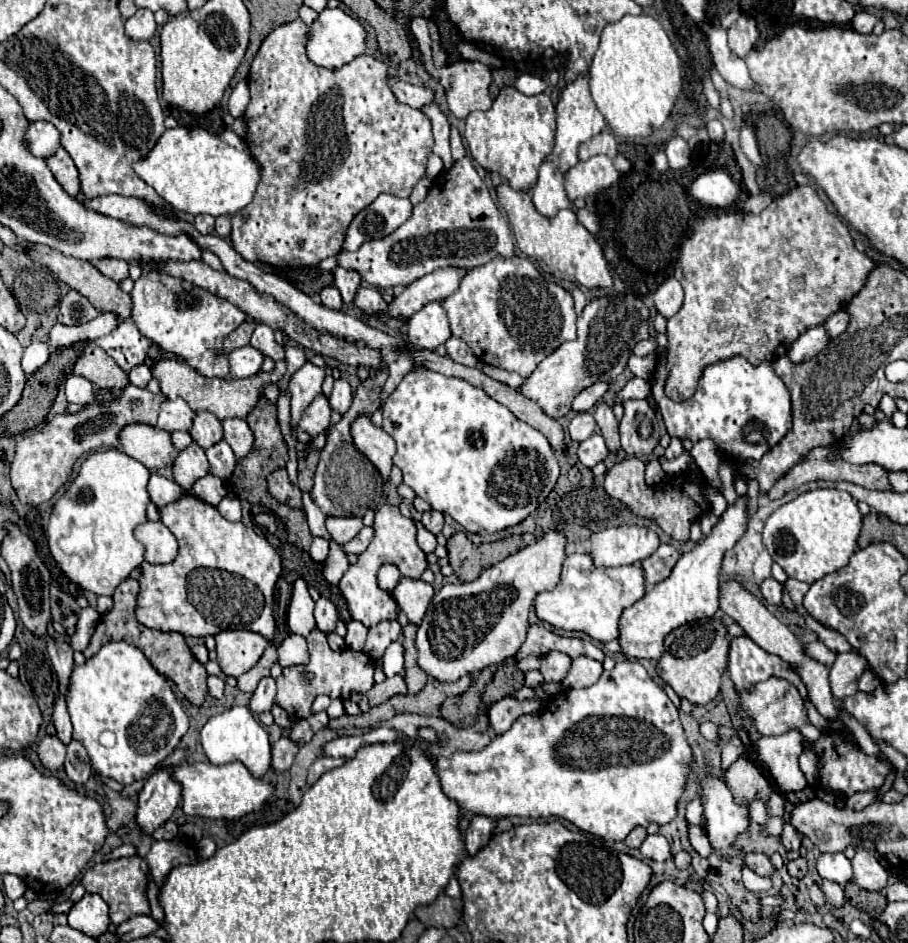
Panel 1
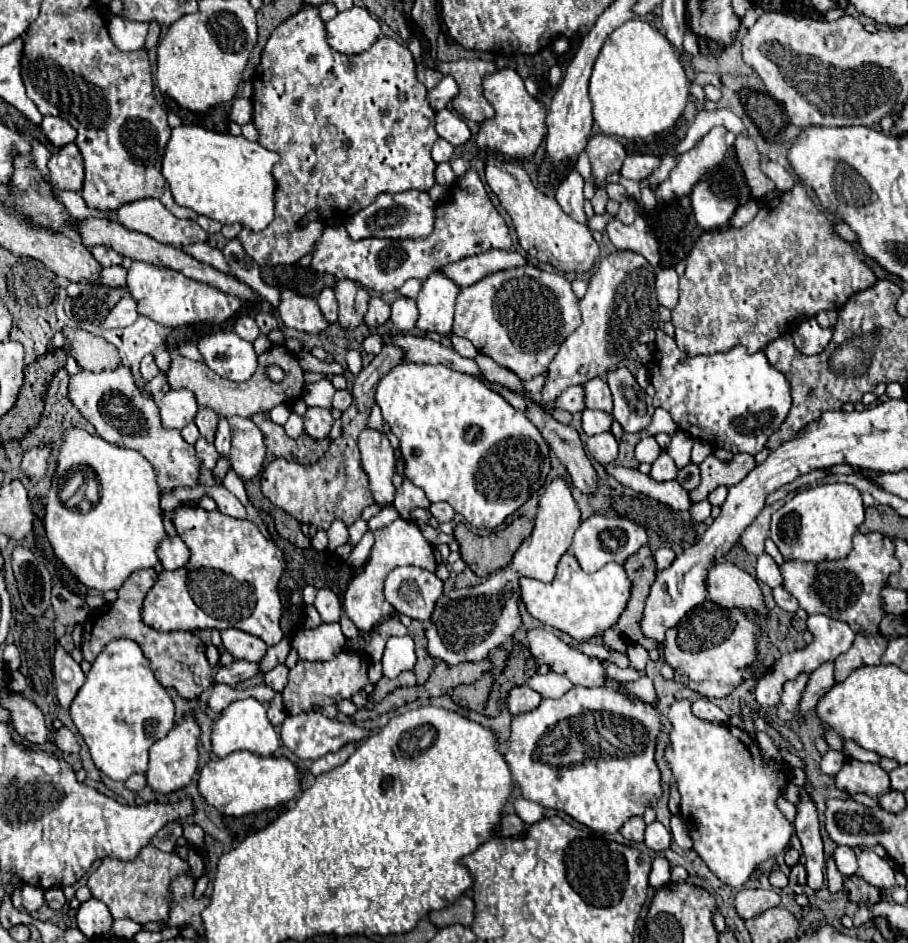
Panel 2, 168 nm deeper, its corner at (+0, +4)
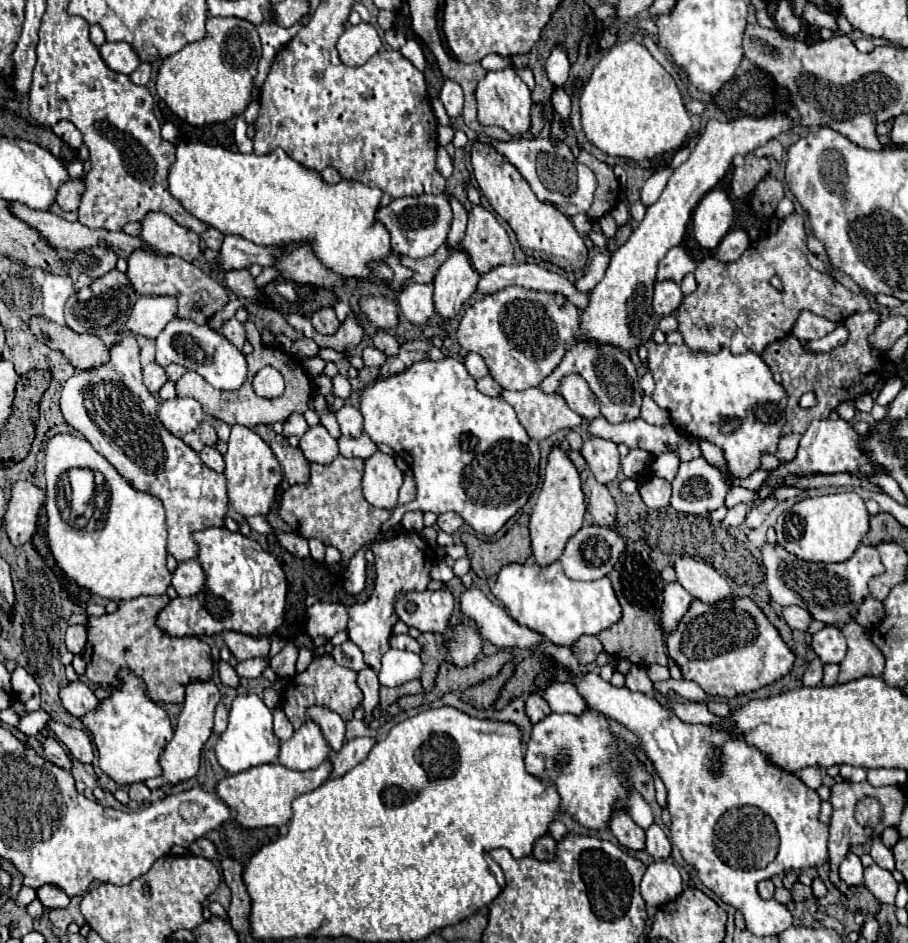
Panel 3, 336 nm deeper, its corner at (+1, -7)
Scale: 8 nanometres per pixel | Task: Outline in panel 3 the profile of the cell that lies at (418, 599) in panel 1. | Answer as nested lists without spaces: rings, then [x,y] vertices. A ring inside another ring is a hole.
[[[447,588],[441,590],[425,590],[425,592],[407,592],[397,604],[397,616],[407,624],[421,632],[445,632],[449,618],[453,614],[455,600]]]

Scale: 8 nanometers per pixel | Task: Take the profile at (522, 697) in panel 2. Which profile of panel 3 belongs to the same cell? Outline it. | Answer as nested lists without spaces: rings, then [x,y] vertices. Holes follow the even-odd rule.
[[[531,694],[529,700],[527,700],[527,714],[531,718],[533,724],[541,722],[541,718],[549,716],[551,710],[549,710],[549,704],[545,702],[545,698],[541,694]]]

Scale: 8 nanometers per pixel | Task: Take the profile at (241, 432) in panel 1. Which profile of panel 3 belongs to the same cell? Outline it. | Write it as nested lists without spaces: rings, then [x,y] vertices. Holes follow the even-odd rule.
[[[235,424],[229,436],[229,448],[225,454],[225,476],[227,476],[227,484],[229,484],[229,500],[231,506],[243,516],[267,516],[269,510],[275,504],[275,498],[281,490],[281,482],[283,482],[283,470],[279,460],[275,458],[275,454],[271,452],[271,448],[261,440],[259,434],[255,434],[255,430],[245,428]]]

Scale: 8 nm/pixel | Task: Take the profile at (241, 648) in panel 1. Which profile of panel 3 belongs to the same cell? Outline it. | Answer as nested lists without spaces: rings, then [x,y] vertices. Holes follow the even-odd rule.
[[[229,630],[223,634],[231,654],[243,662],[249,658],[259,658],[259,656],[269,656],[269,638],[253,638],[249,634],[237,634],[235,630]]]

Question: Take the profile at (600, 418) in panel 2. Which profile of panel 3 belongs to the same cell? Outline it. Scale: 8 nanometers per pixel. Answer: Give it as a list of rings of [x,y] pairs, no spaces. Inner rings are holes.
[[[603,416],[589,422],[591,436],[599,436],[611,440],[615,444],[627,444],[629,448],[641,448],[651,456],[659,456],[665,452],[673,452],[685,440],[685,434],[675,424],[653,426],[641,418],[611,424]]]

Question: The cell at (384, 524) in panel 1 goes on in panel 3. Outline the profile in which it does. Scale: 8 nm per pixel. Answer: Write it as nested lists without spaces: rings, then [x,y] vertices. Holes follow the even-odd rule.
[[[399,532],[395,538],[391,540],[383,540],[381,544],[375,544],[373,548],[375,554],[375,588],[371,598],[365,604],[355,604],[349,608],[349,640],[353,644],[359,646],[359,650],[363,652],[363,660],[369,668],[373,668],[375,672],[381,666],[381,656],[385,654],[385,650],[389,650],[389,638],[393,634],[393,624],[399,620],[395,610],[393,610],[393,602],[397,602],[397,598],[401,598],[401,594],[409,592],[409,590],[425,590],[429,584],[429,570],[435,562],[435,552],[427,546],[427,542],[423,542],[423,538],[419,534],[411,534],[411,532]]]

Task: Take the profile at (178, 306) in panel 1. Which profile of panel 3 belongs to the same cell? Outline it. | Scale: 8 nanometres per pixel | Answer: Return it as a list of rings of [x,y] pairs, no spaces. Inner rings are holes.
[[[133,250],[129,256],[127,276],[137,292],[137,296],[153,294],[153,296],[173,296],[179,294],[179,316],[205,324],[217,310],[221,310],[229,298],[221,284],[217,284],[211,276],[199,270],[195,264],[185,262],[177,256],[163,256],[157,250]]]

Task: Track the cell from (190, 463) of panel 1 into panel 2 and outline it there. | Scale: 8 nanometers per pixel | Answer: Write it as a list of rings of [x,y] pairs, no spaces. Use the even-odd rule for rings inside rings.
[[[200,437],[194,447],[196,447],[196,457],[198,457],[200,465],[202,465],[204,469],[210,469],[210,471],[212,471],[214,465],[216,465],[216,461],[218,461],[218,453],[216,453],[214,445],[208,443],[204,437]]]

